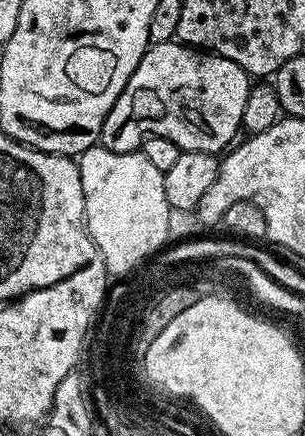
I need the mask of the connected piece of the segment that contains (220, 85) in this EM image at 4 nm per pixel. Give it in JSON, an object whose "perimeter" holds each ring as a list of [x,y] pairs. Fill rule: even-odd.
{"perimeter":[[[171,42],[151,44],[140,58],[132,78],[124,86],[120,98],[108,110],[102,127],[101,147],[114,152],[136,152],[148,136],[168,138],[184,152],[221,153],[235,143],[244,118],[244,102],[252,87],[252,77],[240,65],[213,52],[191,48],[189,44]]]}

